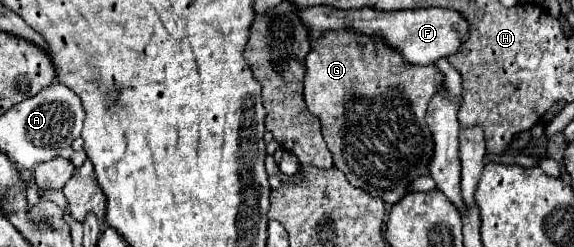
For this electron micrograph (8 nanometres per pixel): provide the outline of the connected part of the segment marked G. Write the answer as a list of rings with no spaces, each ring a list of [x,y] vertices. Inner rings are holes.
[[[353,29],[327,31],[321,33],[321,37],[309,35],[309,39],[311,51],[305,57],[305,101],[309,113],[313,113],[321,123],[321,133],[333,153],[335,167],[343,171],[353,187],[359,187],[389,205],[397,203],[413,179],[427,175],[433,139],[425,123],[425,113],[429,99],[441,87],[441,71],[435,63],[407,63],[403,55],[385,45],[381,37],[363,35]]]

